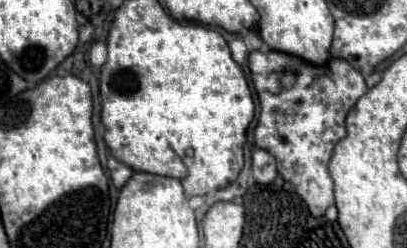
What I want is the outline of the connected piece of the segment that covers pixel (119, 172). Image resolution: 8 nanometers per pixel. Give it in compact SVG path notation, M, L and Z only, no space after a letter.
M110 158L110 160L108 160L108 170L110 170L112 184L114 184L116 188L122 188L122 186L128 182L128 178L132 176L132 168L126 166L124 162L116 160L116 158Z

